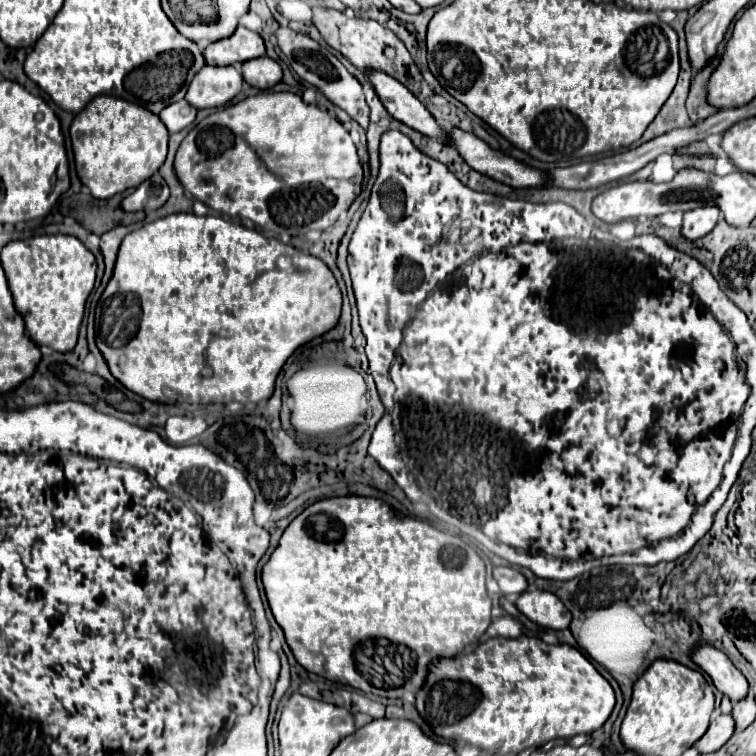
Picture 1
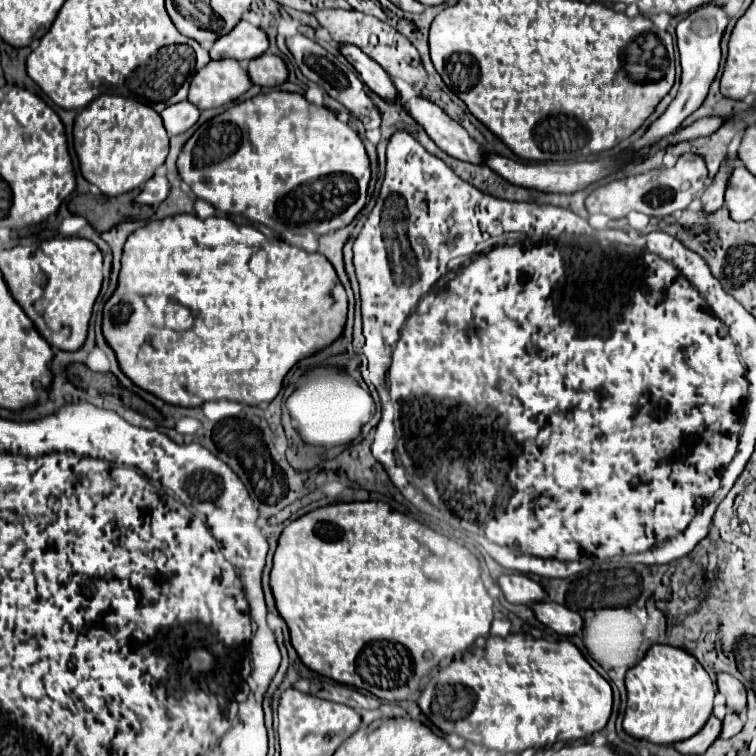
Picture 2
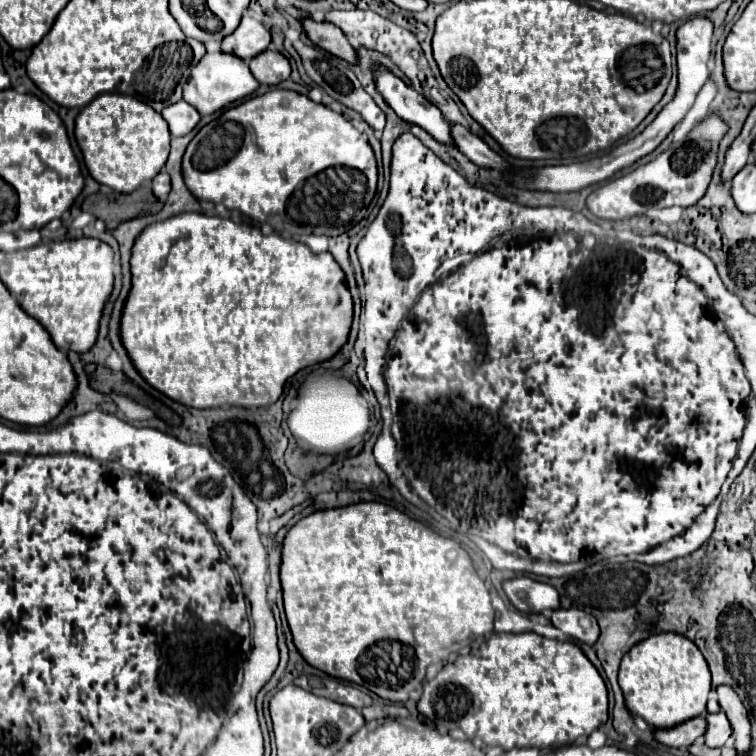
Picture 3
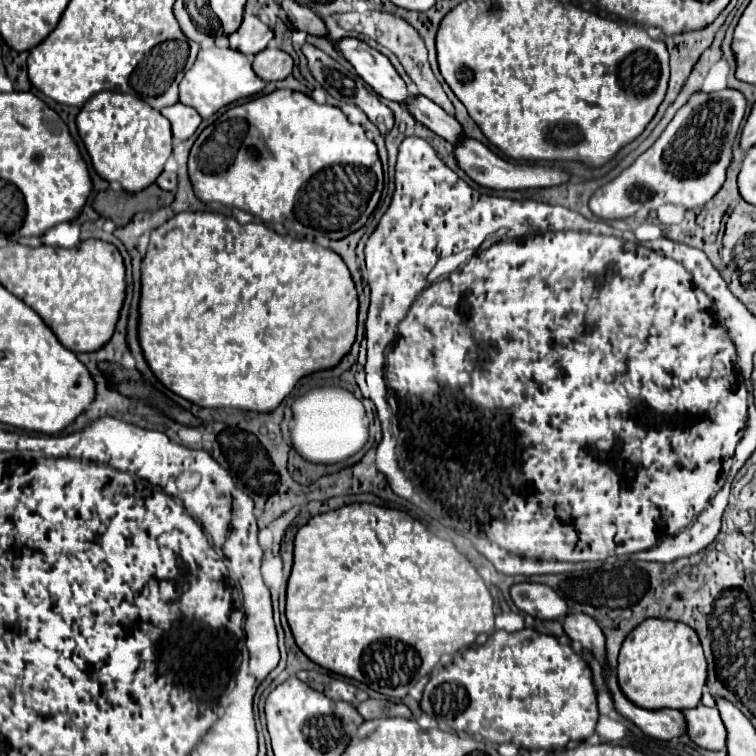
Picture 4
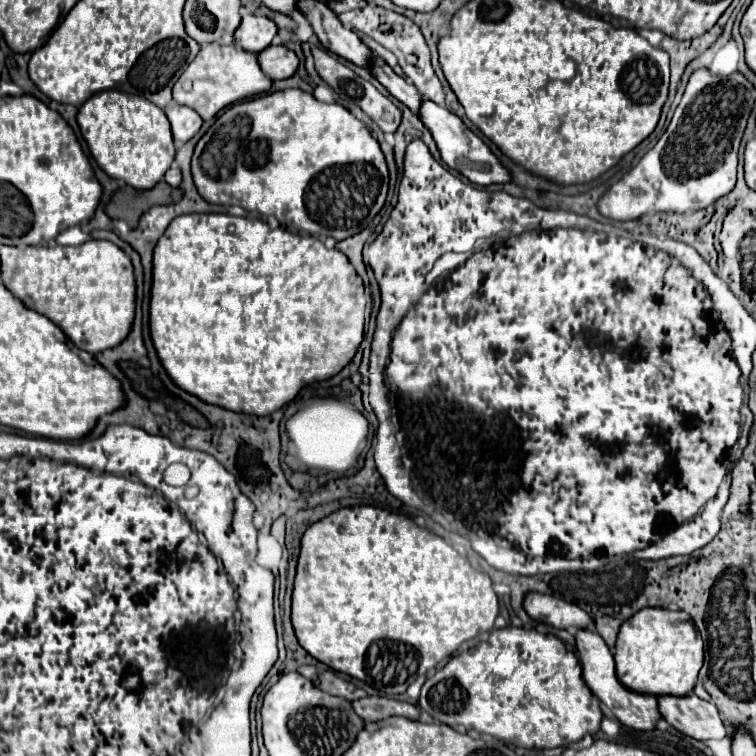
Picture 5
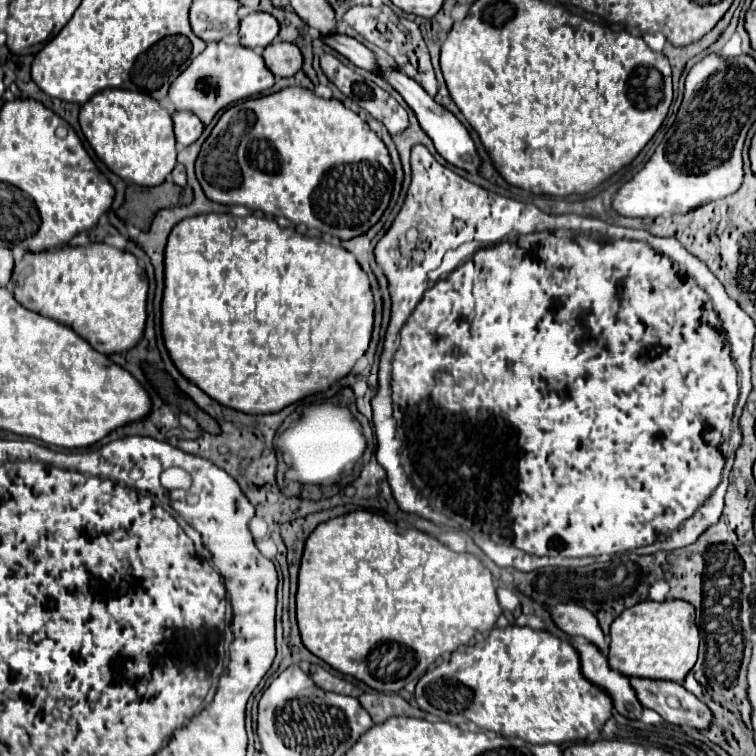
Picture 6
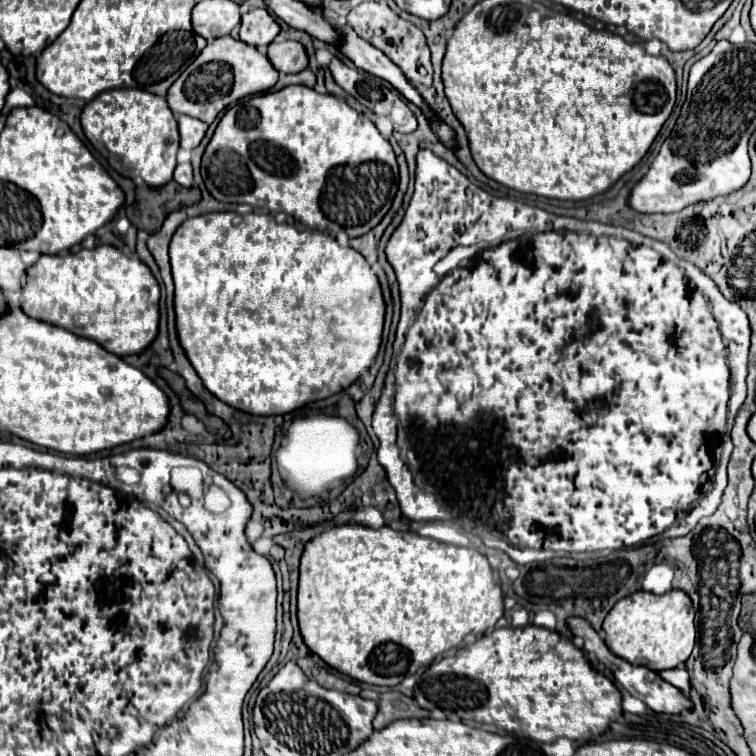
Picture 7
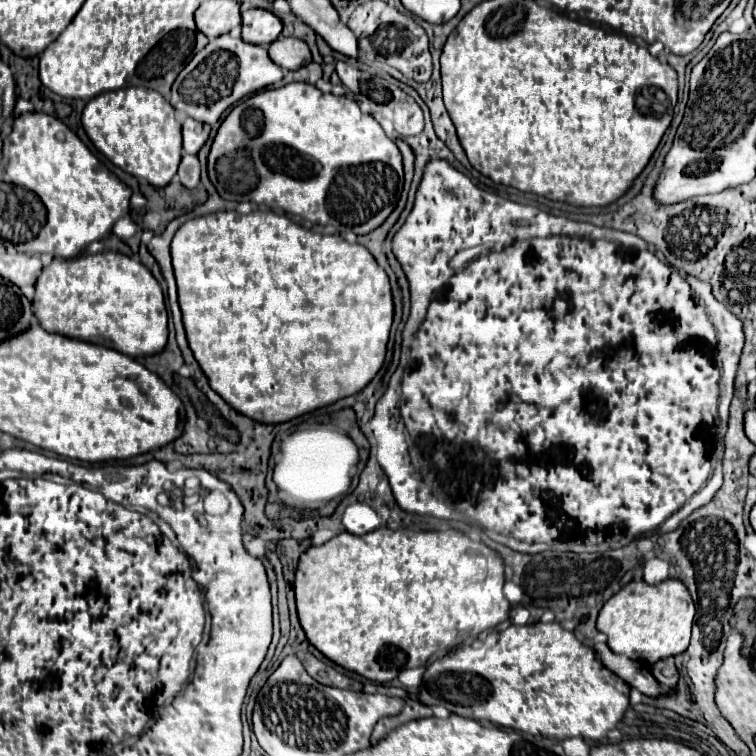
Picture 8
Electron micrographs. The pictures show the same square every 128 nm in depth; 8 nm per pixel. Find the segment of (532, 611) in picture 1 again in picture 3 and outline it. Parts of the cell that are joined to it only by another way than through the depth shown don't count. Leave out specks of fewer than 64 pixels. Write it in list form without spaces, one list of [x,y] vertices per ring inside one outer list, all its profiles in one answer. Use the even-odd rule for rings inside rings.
[[[558,608],[550,614],[550,620],[558,630],[570,634],[574,640],[584,642],[588,646],[594,646],[600,636],[600,628],[598,628],[596,618],[588,612],[582,612],[582,610]]]

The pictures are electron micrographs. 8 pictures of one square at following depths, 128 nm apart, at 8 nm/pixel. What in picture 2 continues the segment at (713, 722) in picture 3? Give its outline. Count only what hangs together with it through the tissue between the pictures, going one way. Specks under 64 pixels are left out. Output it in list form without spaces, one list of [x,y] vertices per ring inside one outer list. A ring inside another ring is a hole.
[[[728,712],[728,714],[726,714],[726,718],[724,718],[724,722],[722,722],[722,732],[720,732],[720,736],[718,736],[718,738],[728,740],[728,738],[732,738],[734,734],[738,734],[742,726],[744,726],[744,720],[742,720],[740,716],[736,716],[736,714]]]

